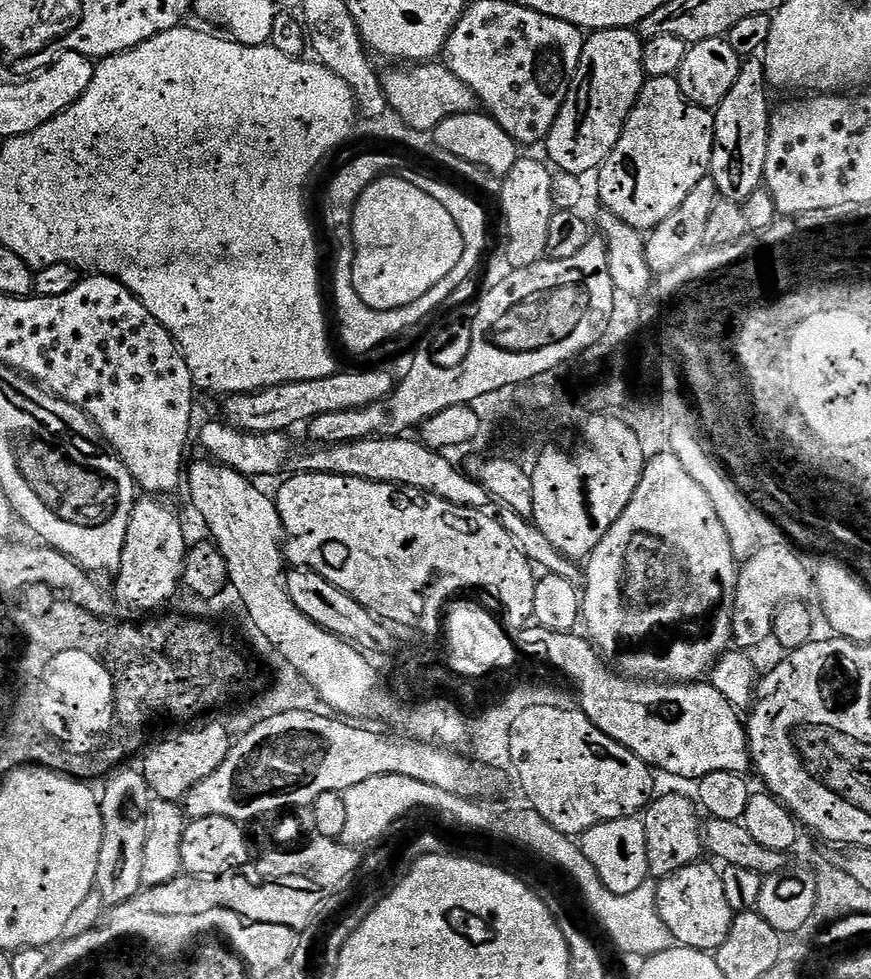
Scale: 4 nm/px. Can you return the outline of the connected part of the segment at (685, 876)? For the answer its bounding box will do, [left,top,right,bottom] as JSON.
[656,863,734,954]

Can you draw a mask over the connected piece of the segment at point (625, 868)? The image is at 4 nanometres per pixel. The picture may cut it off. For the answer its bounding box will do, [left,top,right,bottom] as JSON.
[582,816,649,896]

